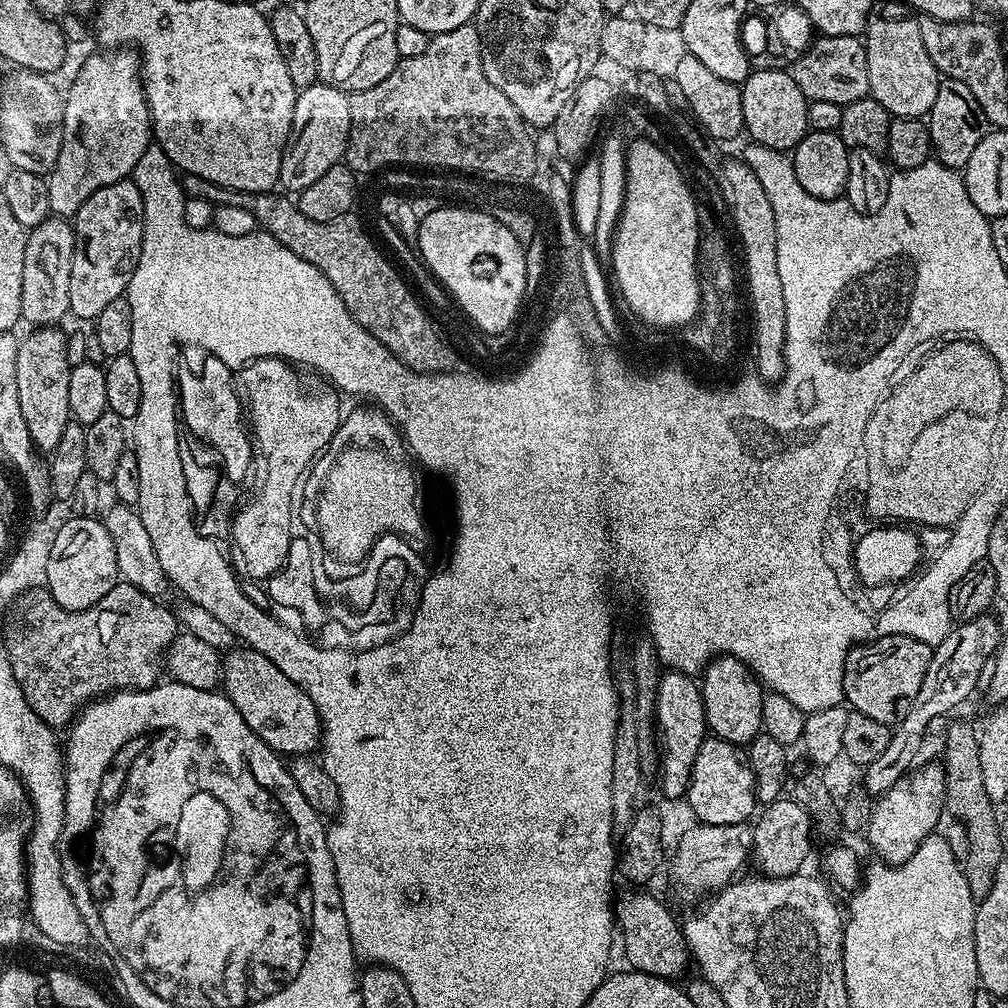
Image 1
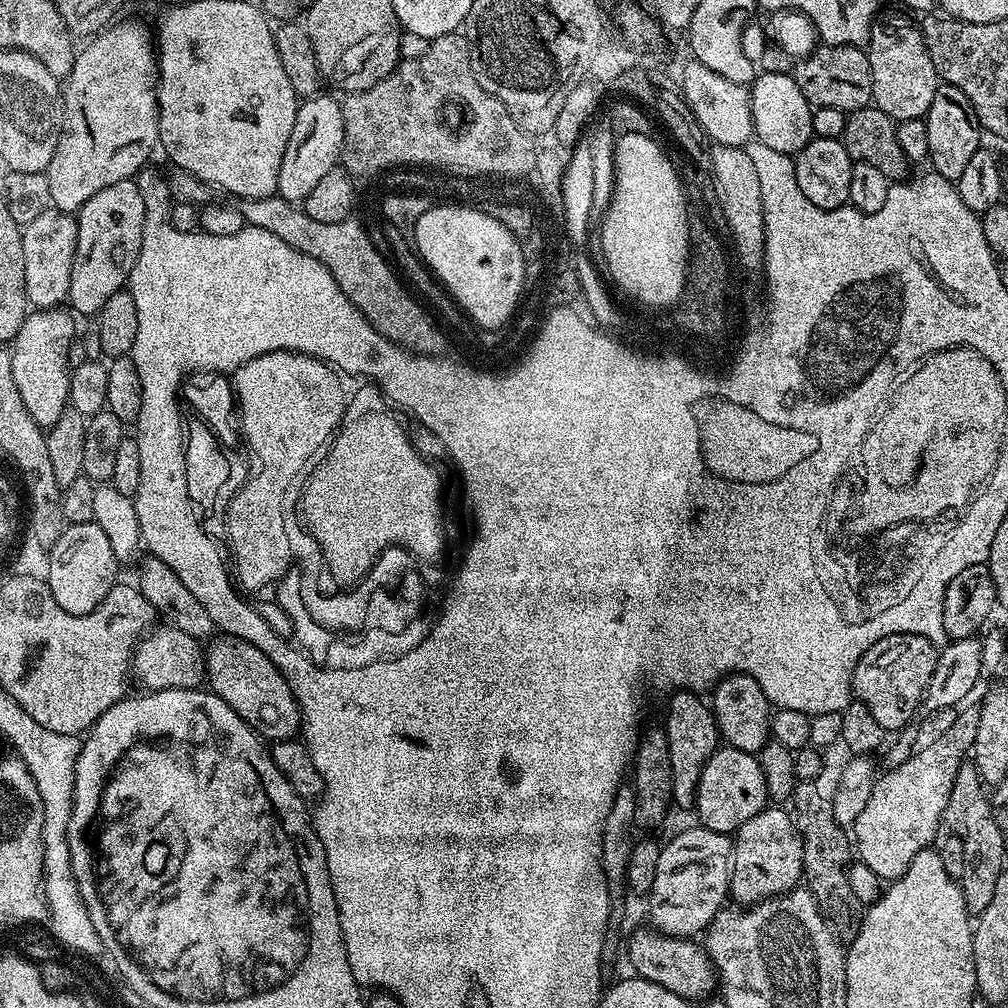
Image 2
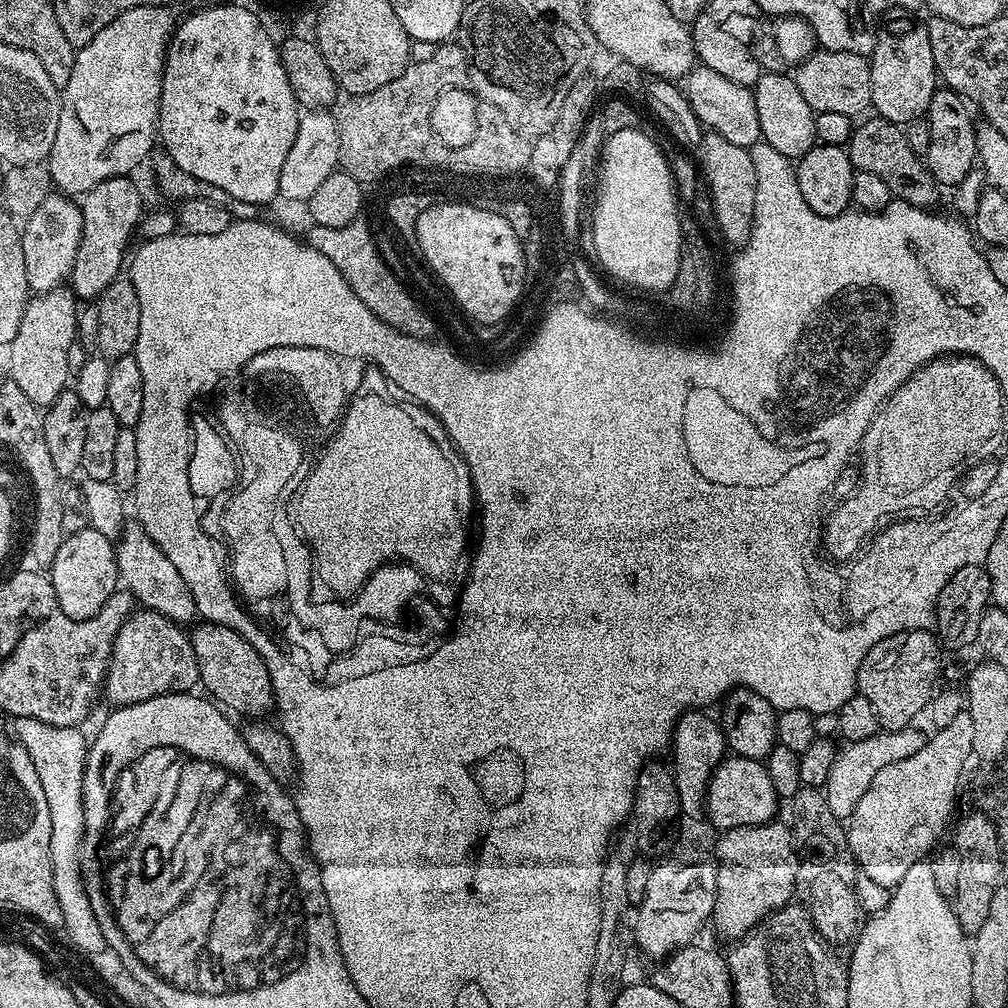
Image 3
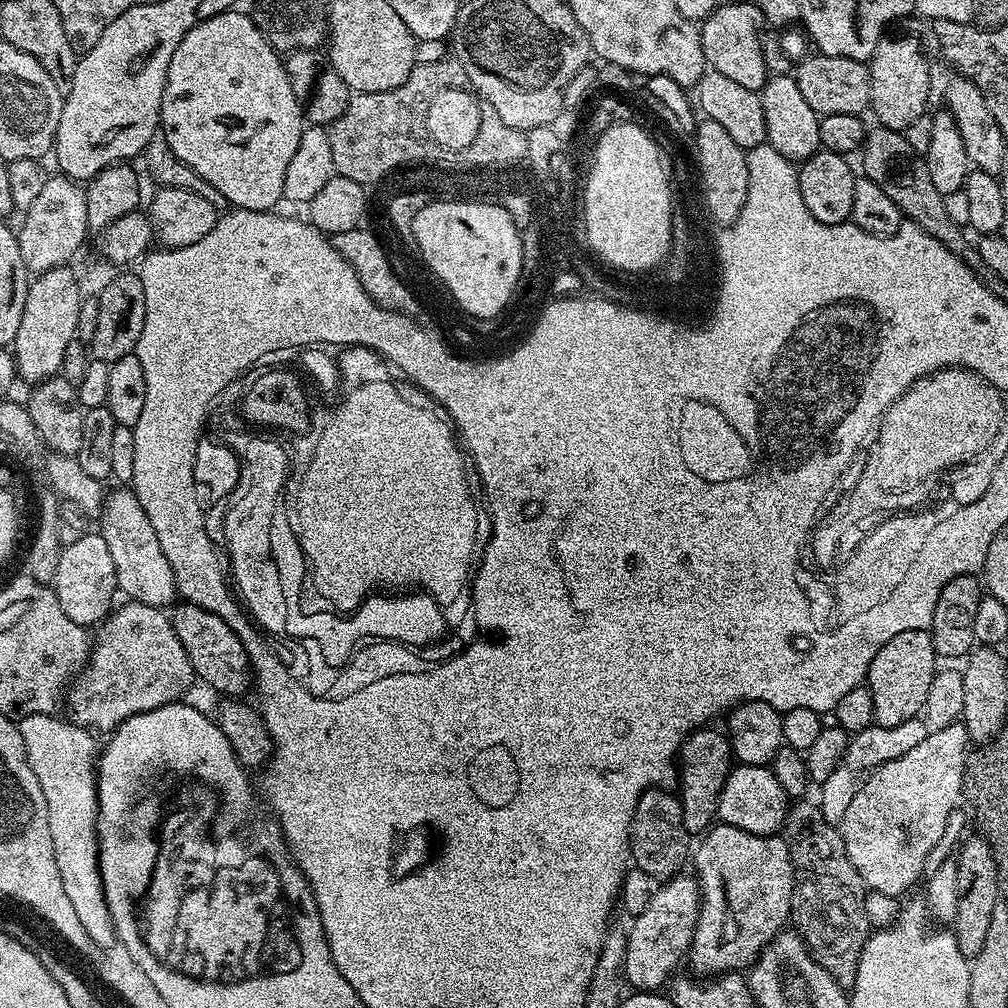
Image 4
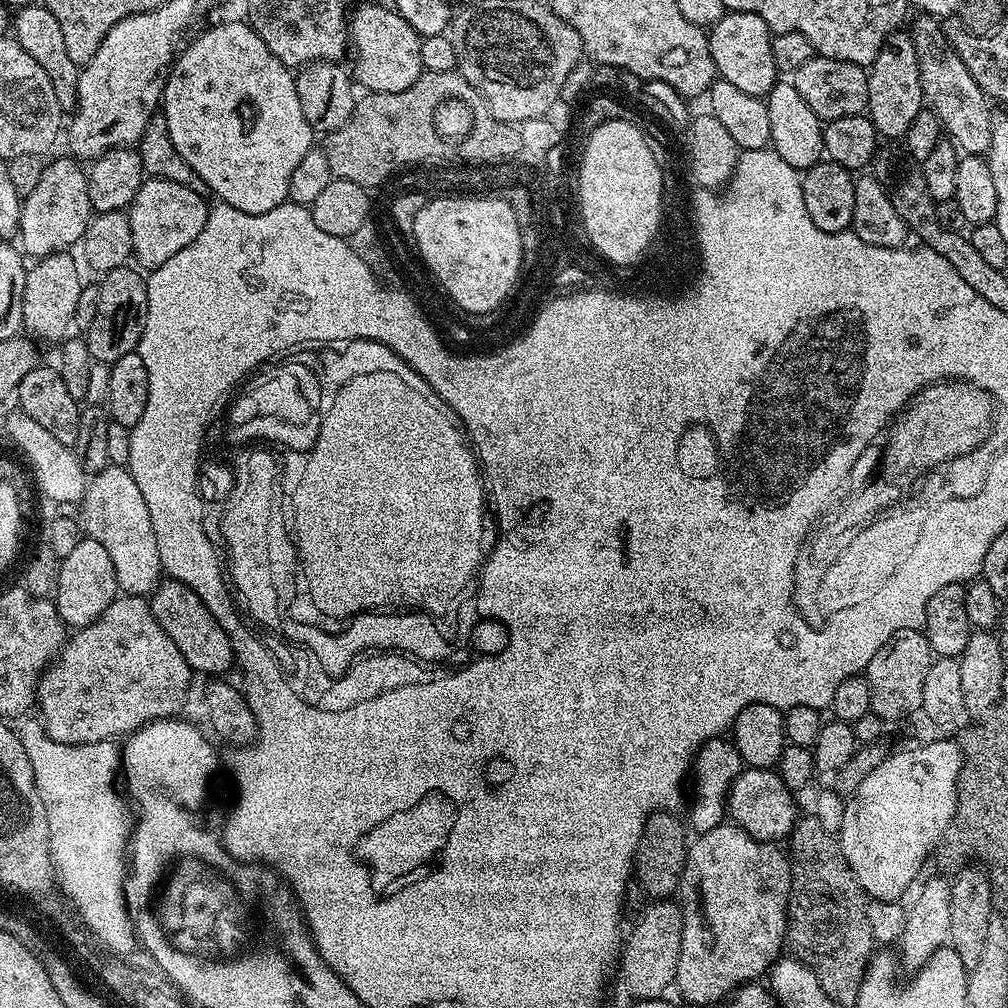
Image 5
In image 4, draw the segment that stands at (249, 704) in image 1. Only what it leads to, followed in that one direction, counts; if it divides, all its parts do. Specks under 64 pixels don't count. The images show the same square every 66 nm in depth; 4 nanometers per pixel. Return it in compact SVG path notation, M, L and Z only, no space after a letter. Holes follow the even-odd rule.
M180 602L171 609L170 619L174 634L178 634L178 642L182 642L182 650L186 650L186 658L190 658L190 666L195 670L199 683L209 684L214 691L224 692L220 694L228 698L243 697L243 692L253 687L252 663L248 661L246 650L238 634L234 634L218 614L202 610L202 606L197 604Z

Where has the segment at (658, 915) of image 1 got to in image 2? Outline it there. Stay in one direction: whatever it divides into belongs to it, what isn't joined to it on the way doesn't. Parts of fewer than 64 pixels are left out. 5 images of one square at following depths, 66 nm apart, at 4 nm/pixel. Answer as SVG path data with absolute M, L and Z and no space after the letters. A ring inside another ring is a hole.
M637 927L636 931L627 937L628 960L632 963L631 971L635 975L654 982L670 990L670 994L678 994L689 1002L695 1002L699 996L711 997L717 991L716 967L712 965L708 950L703 943L692 938L670 936L663 930L644 927Z

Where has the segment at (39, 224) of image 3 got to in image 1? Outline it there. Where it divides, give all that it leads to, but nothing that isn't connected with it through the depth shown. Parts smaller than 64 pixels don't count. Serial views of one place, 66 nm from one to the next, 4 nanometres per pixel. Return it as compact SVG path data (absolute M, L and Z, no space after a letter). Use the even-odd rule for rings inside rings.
M49 215L27 233L25 261L22 280L21 319L32 326L57 325L69 313L70 266L73 265L73 246L76 233L73 225L63 216Z

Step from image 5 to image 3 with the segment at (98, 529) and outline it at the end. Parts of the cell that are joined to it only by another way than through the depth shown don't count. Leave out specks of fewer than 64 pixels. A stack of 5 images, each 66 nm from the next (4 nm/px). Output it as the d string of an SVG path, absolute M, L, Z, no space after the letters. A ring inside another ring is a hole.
M139 522L129 523L123 529L119 539L115 541L114 547L116 565L120 571L119 583L130 593L137 605L143 606L147 611L162 614L181 626L191 625L197 619L198 613L194 606L194 598L186 582L182 582L170 558L166 558L166 554L158 550L154 538L146 534L146 530Z

